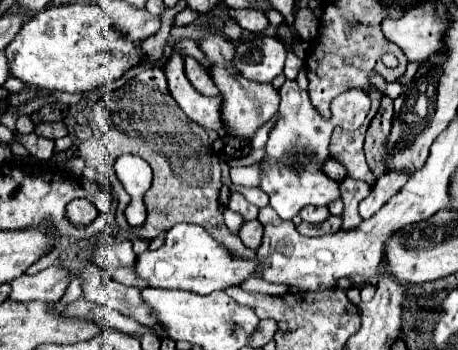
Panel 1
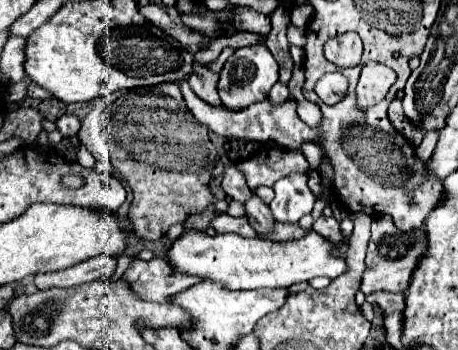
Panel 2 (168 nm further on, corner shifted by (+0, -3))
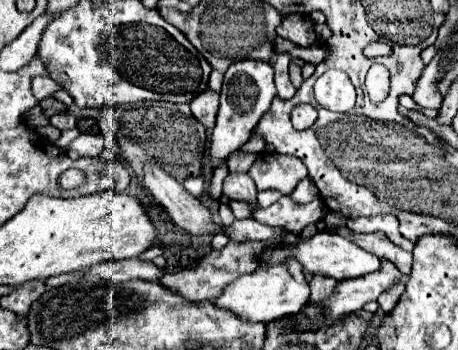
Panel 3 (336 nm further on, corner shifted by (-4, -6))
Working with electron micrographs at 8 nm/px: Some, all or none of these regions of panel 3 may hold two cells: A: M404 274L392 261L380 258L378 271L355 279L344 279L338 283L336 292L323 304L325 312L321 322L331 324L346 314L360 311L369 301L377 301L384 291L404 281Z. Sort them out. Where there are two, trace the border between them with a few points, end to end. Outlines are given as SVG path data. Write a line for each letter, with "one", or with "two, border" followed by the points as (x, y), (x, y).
A: one

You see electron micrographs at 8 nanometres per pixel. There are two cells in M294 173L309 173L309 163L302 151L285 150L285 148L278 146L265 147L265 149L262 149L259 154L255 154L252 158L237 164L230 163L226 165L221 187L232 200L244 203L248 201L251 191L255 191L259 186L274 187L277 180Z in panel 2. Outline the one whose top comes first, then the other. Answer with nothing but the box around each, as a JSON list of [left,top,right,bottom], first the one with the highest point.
[[236,146,309,191],[221,163,251,202]]

